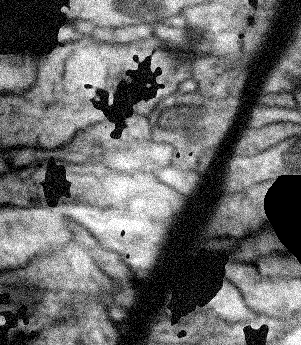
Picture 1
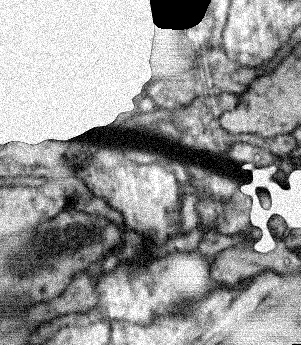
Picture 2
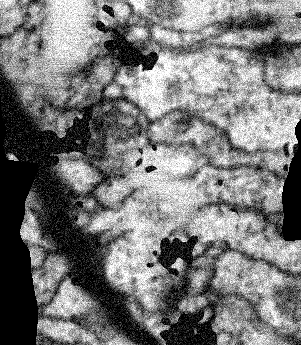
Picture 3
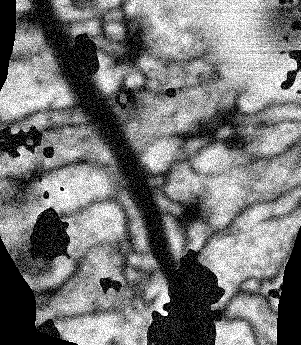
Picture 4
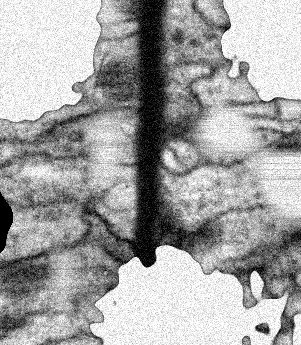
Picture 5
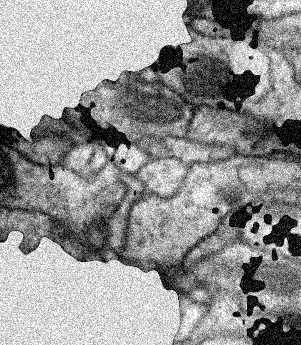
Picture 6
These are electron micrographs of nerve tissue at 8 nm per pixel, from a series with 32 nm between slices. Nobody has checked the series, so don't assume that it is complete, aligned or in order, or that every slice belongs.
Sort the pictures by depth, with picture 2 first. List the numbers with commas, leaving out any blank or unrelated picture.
2, 6, 5, 1, 3, 4

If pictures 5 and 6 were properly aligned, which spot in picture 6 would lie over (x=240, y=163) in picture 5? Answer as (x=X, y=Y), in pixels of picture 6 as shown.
(x=34, y=165)

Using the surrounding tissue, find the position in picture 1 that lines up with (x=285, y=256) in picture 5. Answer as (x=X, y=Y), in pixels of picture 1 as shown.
(x=248, y=244)

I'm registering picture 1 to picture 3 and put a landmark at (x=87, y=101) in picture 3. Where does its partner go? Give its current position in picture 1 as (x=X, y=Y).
(x=208, y=94)

